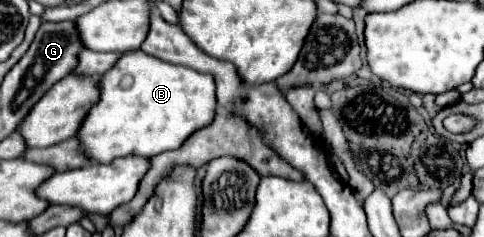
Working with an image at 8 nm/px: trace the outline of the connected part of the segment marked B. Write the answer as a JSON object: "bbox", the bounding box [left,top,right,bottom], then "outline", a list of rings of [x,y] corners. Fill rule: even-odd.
{"bbox":[78,51,216,163],"outline":[[[144,51],[126,53],[110,71],[100,75],[100,89],[102,89],[100,103],[90,109],[90,113],[86,115],[78,131],[82,149],[86,151],[86,155],[92,161],[100,161],[100,163],[110,163],[130,153],[154,157],[162,151],[178,149],[186,141],[186,137],[210,125],[210,121],[214,121],[216,117],[216,85],[212,75],[198,73],[184,65],[172,65],[172,63],[154,59]]]}

